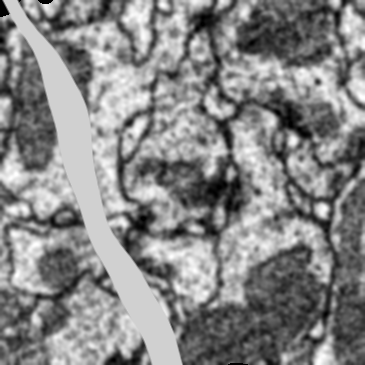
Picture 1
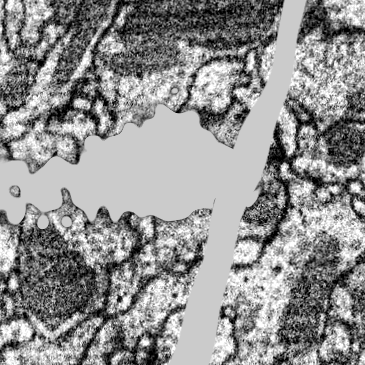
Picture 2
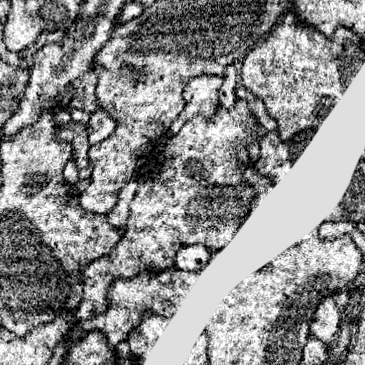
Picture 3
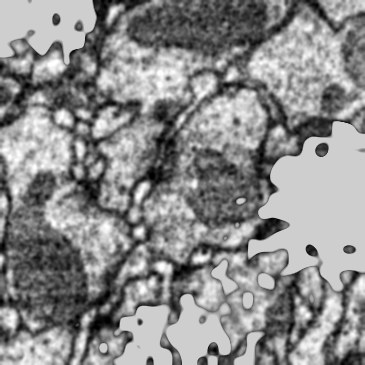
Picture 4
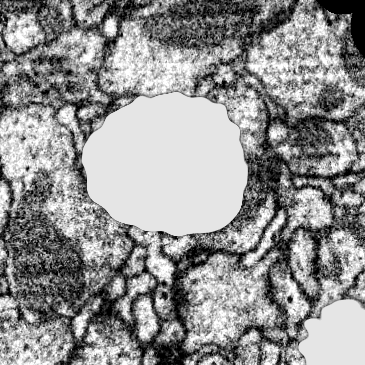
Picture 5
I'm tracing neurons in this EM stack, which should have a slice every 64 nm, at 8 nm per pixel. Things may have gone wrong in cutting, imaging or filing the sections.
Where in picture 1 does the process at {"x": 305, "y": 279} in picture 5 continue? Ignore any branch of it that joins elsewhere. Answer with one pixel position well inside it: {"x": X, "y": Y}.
{"x": 0, "y": 108}

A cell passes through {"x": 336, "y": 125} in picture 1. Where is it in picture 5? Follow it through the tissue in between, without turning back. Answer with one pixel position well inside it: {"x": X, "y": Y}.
{"x": 63, "y": 242}

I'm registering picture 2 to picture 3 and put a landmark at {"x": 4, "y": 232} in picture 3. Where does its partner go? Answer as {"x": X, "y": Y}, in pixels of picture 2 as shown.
{"x": 34, "y": 237}

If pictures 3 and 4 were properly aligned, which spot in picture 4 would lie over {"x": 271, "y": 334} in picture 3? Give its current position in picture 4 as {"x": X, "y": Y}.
{"x": 262, "y": 310}

